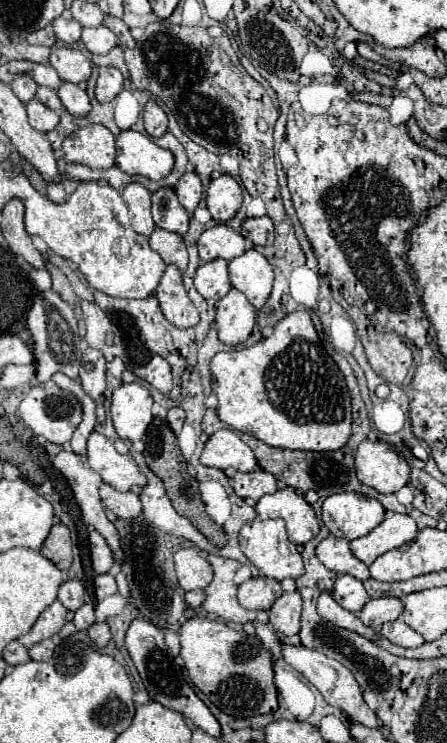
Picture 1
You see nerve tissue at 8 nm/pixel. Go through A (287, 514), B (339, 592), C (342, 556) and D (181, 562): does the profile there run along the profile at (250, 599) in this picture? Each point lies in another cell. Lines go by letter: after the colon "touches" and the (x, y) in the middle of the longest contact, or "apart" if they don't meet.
A: apart
B: apart
C: apart
D: apart

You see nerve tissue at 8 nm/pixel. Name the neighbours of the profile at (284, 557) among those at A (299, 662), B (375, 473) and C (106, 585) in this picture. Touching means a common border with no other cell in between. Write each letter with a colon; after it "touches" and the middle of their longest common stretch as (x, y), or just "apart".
A: apart
B: apart
C: apart

